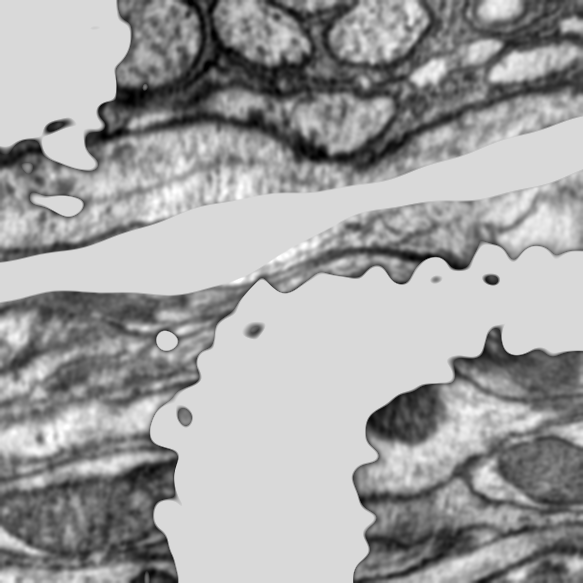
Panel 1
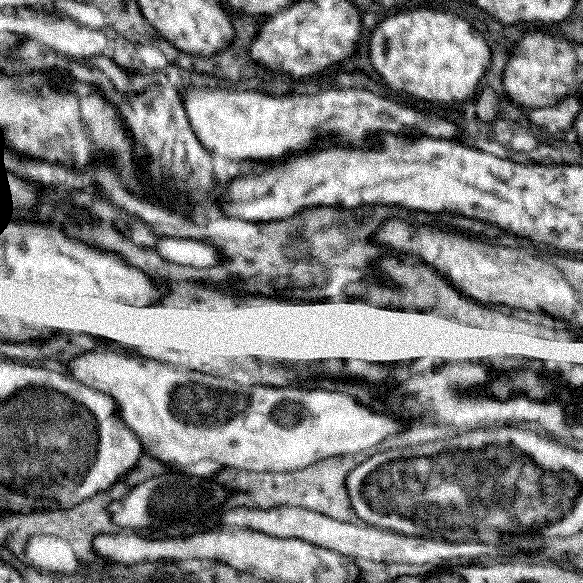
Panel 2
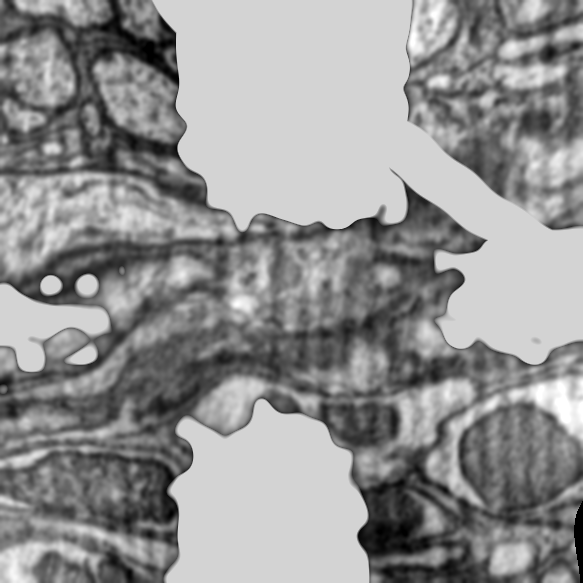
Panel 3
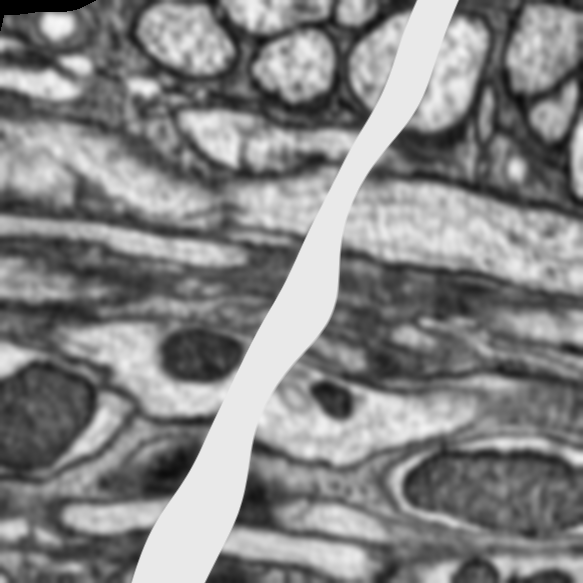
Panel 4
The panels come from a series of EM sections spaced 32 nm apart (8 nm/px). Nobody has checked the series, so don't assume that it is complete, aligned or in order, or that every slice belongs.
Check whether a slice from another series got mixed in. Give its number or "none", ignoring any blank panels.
none

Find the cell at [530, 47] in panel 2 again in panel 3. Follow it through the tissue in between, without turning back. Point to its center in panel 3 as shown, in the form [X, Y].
[42, 59]

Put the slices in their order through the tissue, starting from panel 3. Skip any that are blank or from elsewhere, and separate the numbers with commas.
3, 2, 4, 1

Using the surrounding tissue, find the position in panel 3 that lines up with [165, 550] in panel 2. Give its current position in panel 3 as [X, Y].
[397, 560]

